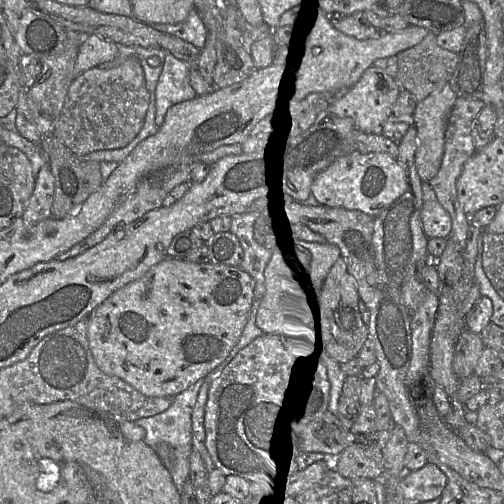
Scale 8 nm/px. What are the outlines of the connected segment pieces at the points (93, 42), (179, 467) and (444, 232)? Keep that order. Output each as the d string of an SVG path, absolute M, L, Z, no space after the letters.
M97 35L84 37L74 65L75 78L84 71L110 61L118 55L118 45Z
M199 380L193 386L173 397L172 403L166 411L132 422L145 430L143 442L154 451L155 447L160 443L166 443L171 447L172 467L167 470L170 473L172 484L179 494L179 498L182 493L182 486L186 480L189 480L189 459L192 452L191 417L203 382L204 380Z
M423 182L423 206L421 224L428 238L449 238L452 221L449 213L438 201L435 191L429 182Z

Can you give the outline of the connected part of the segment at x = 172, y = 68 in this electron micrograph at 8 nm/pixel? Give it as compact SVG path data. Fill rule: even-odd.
M167 53L156 87L156 126L160 128L169 108L196 98L190 85L190 73L195 64L185 62Z

